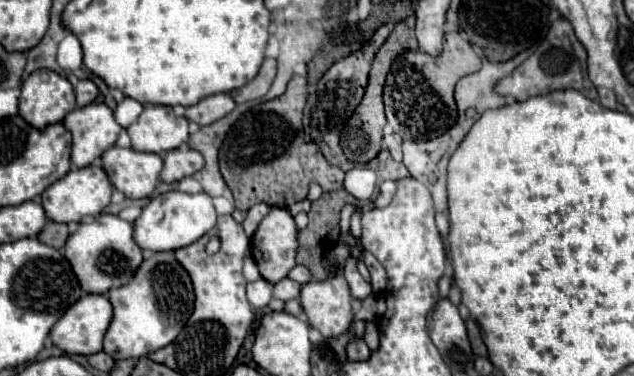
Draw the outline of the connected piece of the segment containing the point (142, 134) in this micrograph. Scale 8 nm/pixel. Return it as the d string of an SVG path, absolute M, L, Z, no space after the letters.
M145 106L143 114L127 128L133 150L139 152L167 152L189 140L189 120L181 120L169 106Z

